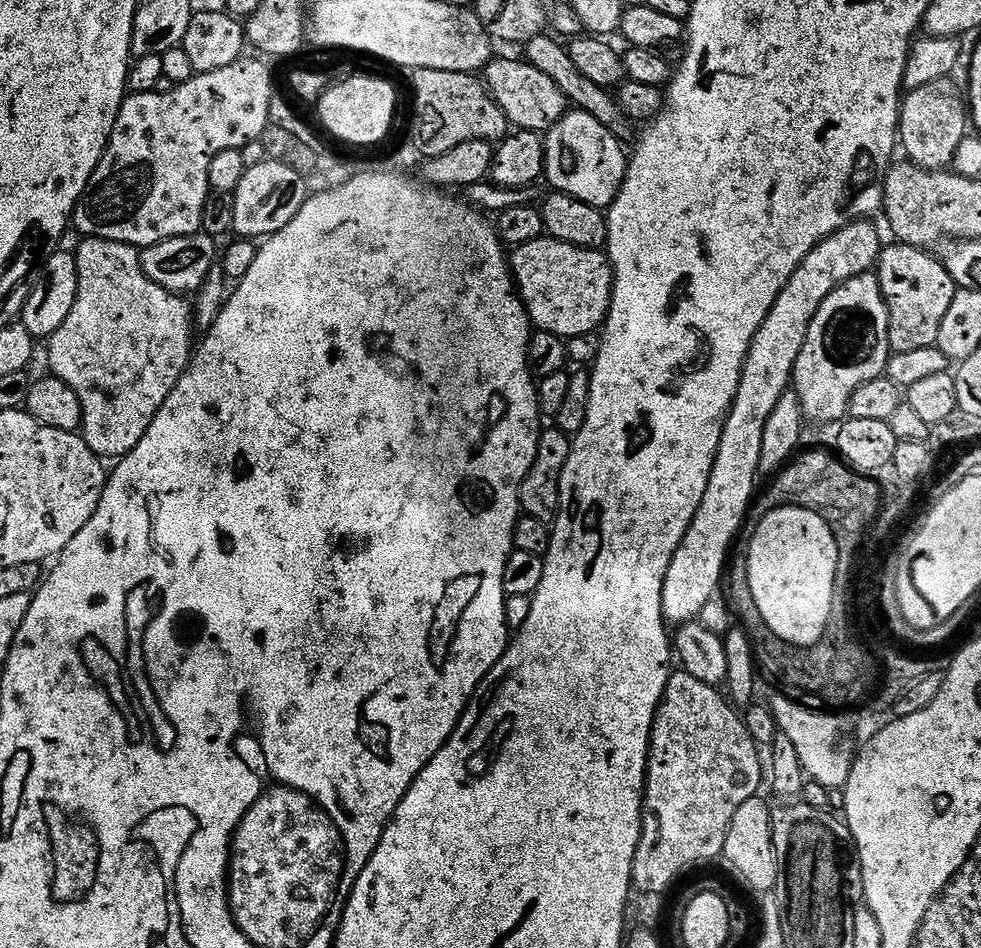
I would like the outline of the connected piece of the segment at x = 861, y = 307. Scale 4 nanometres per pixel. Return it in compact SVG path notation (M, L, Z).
M869 270L845 280L821 302L816 317L808 327L808 336L796 359L796 367L792 369L794 391L800 397L805 417L809 421L817 420L820 424L828 424L831 420L843 421L854 390L885 375L888 361L893 355L892 344L888 340L888 301L884 299L884 285L879 275Z

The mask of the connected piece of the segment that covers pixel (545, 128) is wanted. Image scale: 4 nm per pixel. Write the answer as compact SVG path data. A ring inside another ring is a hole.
M493 59L483 69L482 76L486 87L496 100L496 105L506 114L509 125L521 132L547 134L558 123L569 107L569 102L562 90L542 70L520 60Z

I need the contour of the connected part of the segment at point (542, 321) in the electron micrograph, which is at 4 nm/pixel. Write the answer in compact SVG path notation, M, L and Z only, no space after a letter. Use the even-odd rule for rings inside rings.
M551 238L526 242L511 249L510 276L518 289L519 299L523 303L529 321L539 331L569 338L568 336L588 336L603 325L604 317L608 314L608 303L612 300L612 270L603 251L576 248L572 244Z

